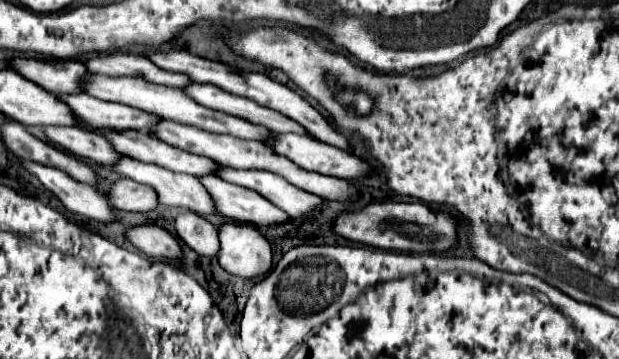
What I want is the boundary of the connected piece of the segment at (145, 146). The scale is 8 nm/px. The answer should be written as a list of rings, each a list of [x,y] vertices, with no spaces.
[[[133,129],[113,131],[113,133],[103,133],[103,137],[113,145],[117,153],[127,155],[131,159],[155,163],[175,173],[209,175],[209,173],[215,173],[215,167],[217,167],[217,163],[211,161],[209,157],[193,155],[179,147],[171,147],[143,131],[133,131]]]

